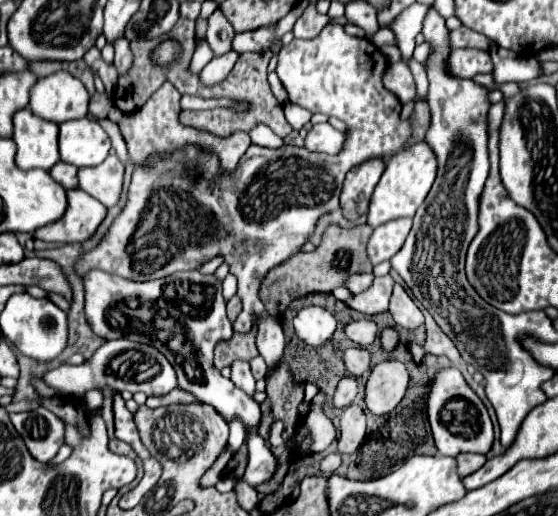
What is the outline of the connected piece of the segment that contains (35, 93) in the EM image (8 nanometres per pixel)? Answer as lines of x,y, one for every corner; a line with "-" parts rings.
56,71
40,77
30,89
28,107
48,121
82,119
88,113
88,91
68,71

